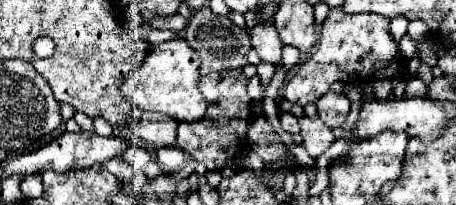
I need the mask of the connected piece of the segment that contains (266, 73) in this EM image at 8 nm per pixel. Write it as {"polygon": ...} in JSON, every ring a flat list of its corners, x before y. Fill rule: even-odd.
{"polygon":[[261,62,261,64,257,65,257,74,261,78,264,94,275,72,275,67,267,62]]}

